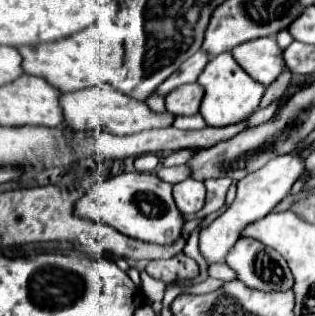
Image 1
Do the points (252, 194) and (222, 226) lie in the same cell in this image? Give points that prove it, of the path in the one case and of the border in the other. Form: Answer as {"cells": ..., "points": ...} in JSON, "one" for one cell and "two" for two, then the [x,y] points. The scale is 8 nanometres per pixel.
{"cells":"one","points":[[240,213]]}

